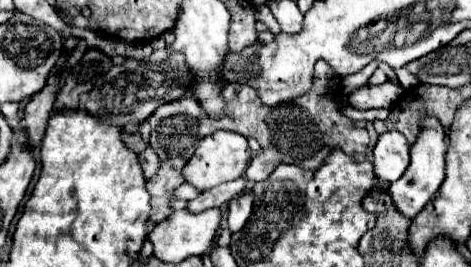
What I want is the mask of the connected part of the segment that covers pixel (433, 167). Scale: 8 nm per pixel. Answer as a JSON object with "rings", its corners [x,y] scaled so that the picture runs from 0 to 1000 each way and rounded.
{"rings":[[[898,453],[898,498],[890,498],[890,528],[873,551],[873,610],[856,663],[830,685],[826,723],[839,753],[839,775],[868,820],[890,805],[898,775],[924,738],[941,670],[945,670],[945,573],[949,573],[949,498],[932,483],[932,453]]]}

